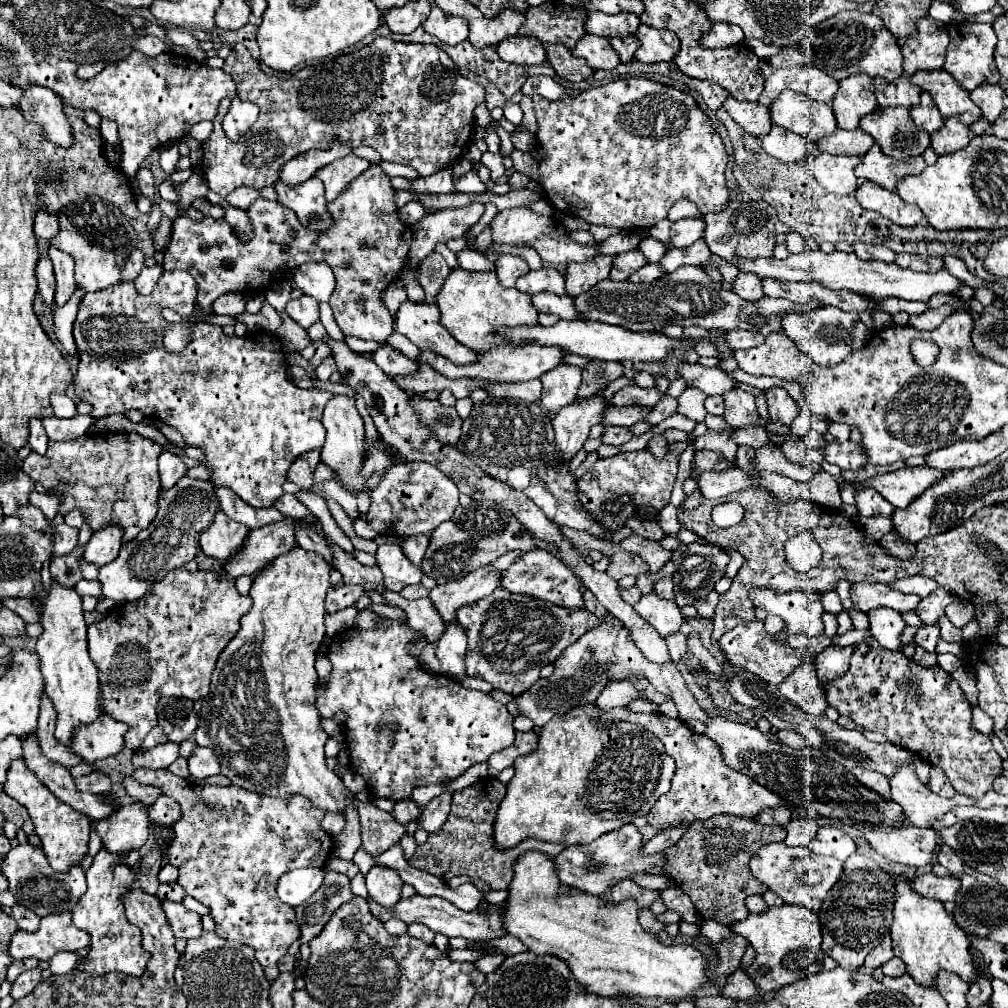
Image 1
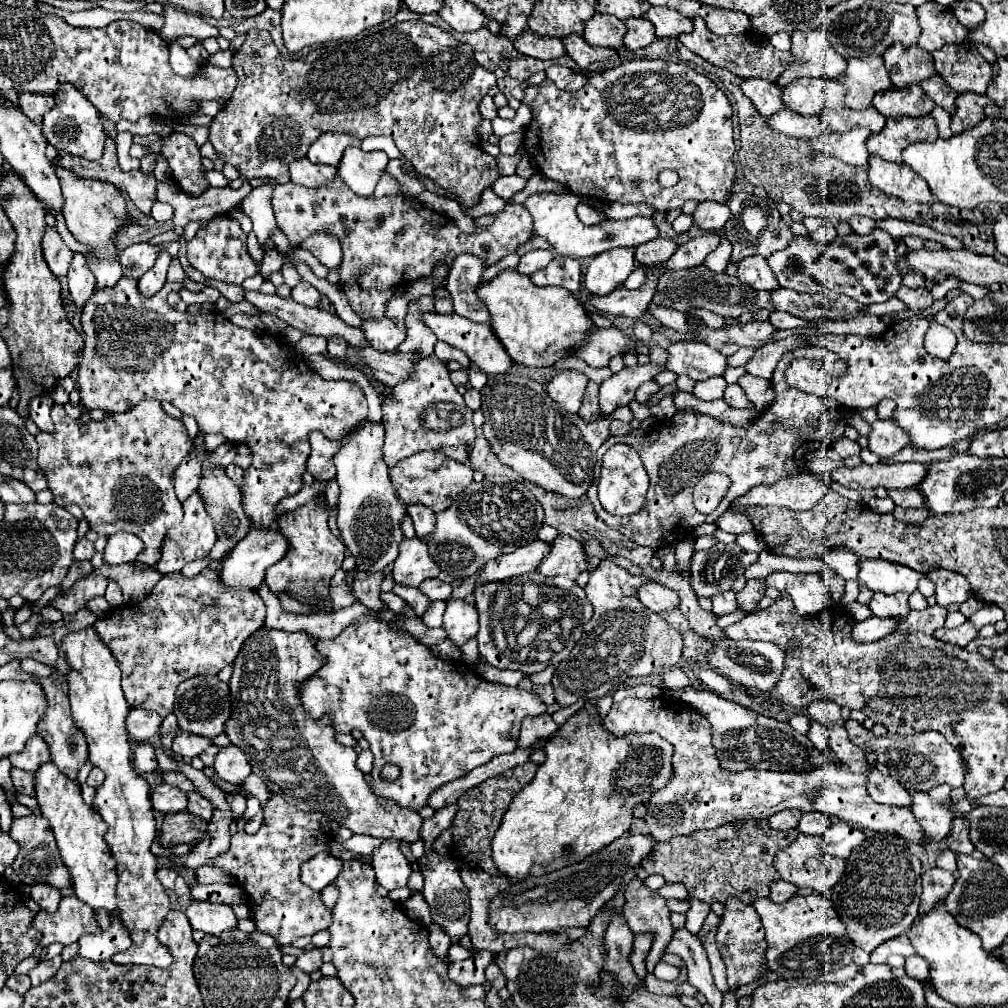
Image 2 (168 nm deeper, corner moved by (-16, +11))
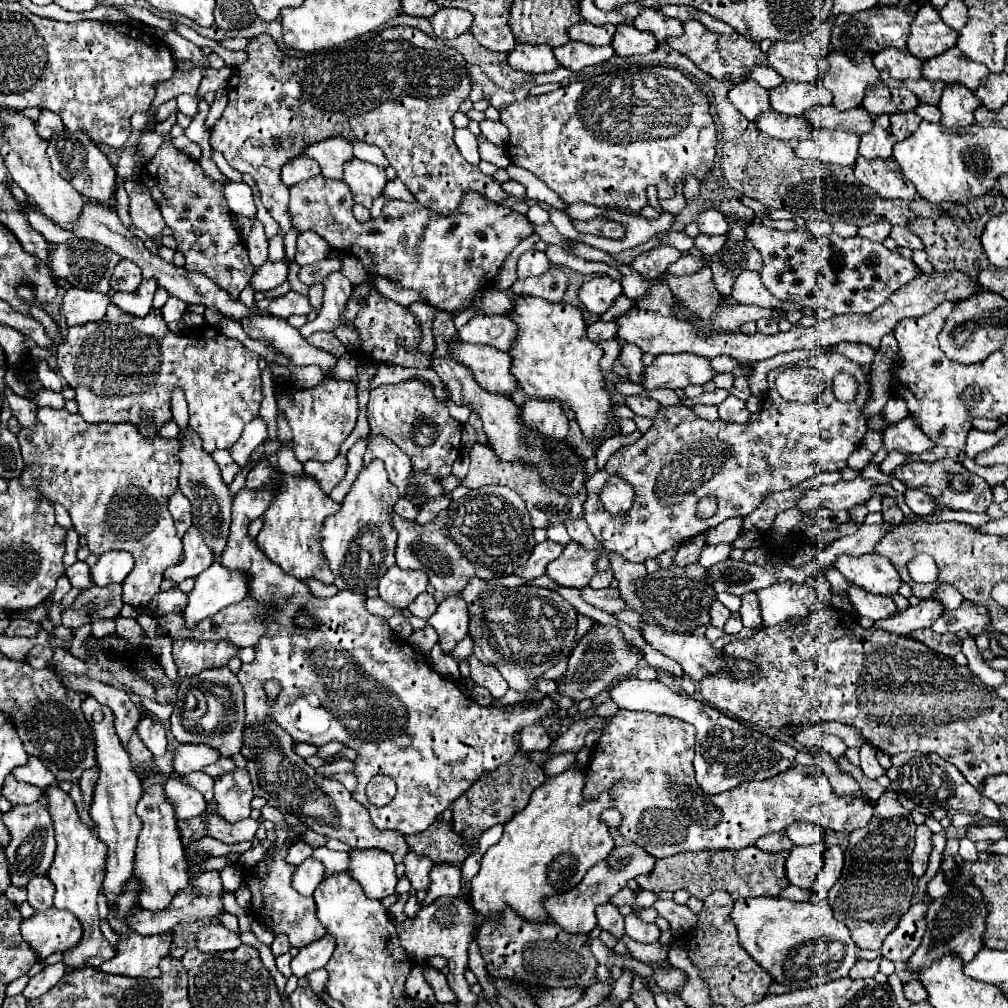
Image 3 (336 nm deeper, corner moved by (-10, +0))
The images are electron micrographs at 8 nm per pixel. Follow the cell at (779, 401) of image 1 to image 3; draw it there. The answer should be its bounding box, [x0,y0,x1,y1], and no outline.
[546,354,870,588]

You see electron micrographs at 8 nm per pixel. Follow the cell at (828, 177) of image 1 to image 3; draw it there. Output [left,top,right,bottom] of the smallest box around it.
[794,128,860,172]

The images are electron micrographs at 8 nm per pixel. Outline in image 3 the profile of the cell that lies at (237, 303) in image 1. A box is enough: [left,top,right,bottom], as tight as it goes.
[160,296,186,322]

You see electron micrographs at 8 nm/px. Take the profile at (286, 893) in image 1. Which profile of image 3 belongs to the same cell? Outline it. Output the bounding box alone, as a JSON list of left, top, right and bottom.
[292,856,324,896]

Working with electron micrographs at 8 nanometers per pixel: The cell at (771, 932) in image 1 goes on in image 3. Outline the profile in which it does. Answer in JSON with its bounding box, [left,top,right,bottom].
[730,898,856,990]

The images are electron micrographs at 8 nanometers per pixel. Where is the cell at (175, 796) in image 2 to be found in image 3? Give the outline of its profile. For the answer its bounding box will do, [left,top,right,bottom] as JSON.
[164,776,206,820]

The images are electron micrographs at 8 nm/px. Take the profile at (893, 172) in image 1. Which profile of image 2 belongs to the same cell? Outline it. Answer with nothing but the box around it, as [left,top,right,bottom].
[866,117,938,163]

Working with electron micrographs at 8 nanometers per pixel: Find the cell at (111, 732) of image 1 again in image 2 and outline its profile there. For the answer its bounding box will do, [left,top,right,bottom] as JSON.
[126,709,162,743]

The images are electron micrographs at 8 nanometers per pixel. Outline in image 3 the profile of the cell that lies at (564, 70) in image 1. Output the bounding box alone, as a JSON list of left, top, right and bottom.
[554,42,614,70]

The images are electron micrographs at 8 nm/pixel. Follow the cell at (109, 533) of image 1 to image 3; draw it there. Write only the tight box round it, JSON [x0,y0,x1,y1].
[92,550,134,586]

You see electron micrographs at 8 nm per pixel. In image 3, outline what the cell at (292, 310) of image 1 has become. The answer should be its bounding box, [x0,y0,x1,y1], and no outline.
[268,290,312,318]

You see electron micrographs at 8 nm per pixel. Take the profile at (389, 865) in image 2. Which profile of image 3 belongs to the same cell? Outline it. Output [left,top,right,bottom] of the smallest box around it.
[348,850,398,900]

